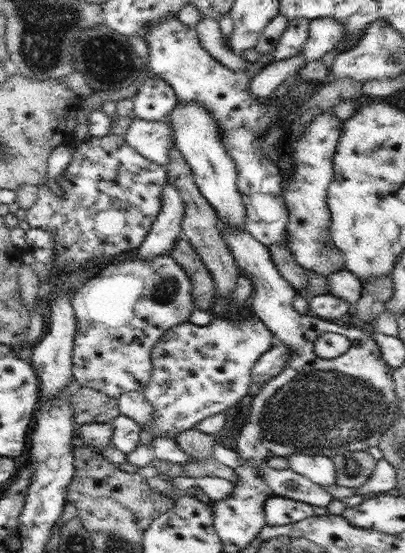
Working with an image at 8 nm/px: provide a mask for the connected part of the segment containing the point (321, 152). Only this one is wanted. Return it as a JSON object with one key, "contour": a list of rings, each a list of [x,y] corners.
{"contour":[[[326,111],[314,116],[310,124],[306,125],[304,133],[291,140],[293,168],[289,180],[281,182],[282,196],[288,210],[287,246],[300,266],[324,277],[344,268],[344,257],[330,237],[331,213],[326,200],[327,189],[334,178],[333,157],[340,135],[342,121],[332,112]]]}

